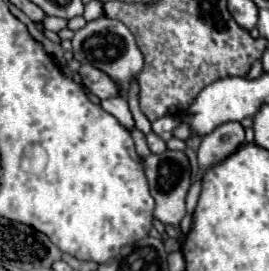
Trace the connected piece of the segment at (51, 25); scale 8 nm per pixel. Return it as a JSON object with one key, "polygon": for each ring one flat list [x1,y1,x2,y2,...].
{"polygon":[[46,16,42,24,46,30,53,32,59,32,63,28,67,27,68,21,63,18]]}

